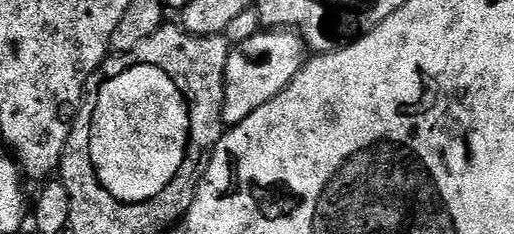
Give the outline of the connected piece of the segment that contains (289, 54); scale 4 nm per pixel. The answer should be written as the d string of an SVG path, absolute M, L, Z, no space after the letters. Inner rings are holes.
M266 28L252 40L237 43L231 49L226 65L226 83L224 84L224 108L222 120L227 127L238 126L256 108L264 108L268 100L280 96L284 88L302 71L308 61L308 47L295 31L285 28Z

